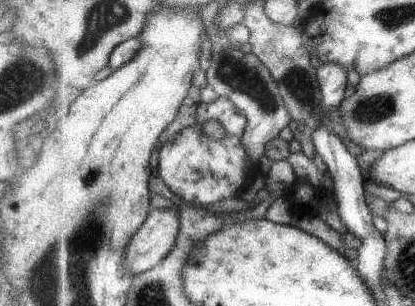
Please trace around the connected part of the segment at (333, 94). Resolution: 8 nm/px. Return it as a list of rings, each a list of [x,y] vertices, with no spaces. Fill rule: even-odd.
[[[336,62],[321,63],[317,76],[323,93],[323,106],[326,113],[334,113],[347,100],[349,70]]]

